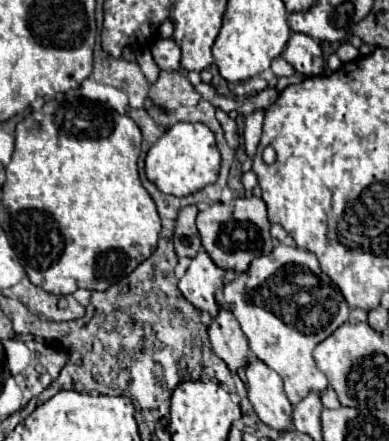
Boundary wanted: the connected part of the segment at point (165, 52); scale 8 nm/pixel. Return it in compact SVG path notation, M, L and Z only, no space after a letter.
M165 38L165 40L157 40L151 48L151 54L153 54L153 60L155 64L161 68L161 70L179 70L179 58L181 58L181 50L179 46L171 40L171 38Z

